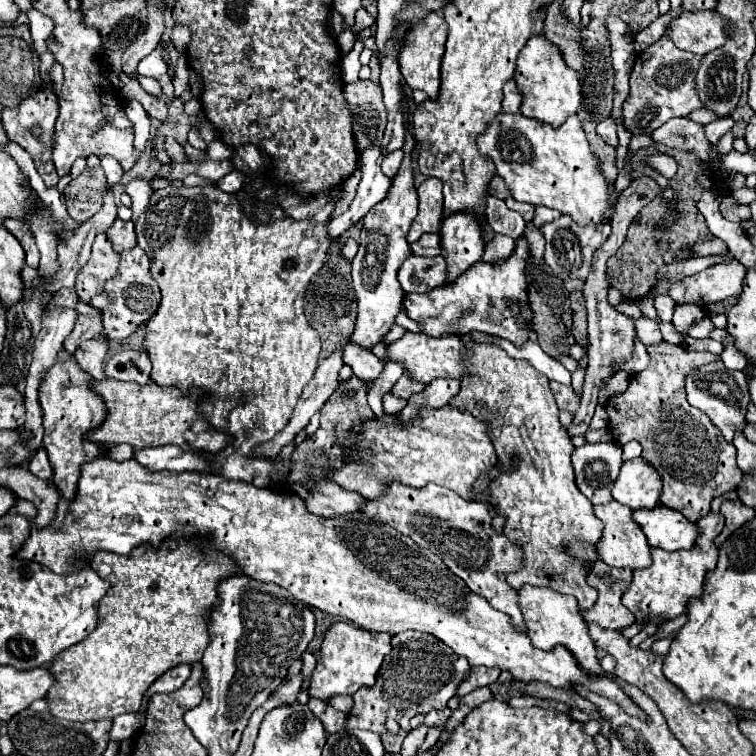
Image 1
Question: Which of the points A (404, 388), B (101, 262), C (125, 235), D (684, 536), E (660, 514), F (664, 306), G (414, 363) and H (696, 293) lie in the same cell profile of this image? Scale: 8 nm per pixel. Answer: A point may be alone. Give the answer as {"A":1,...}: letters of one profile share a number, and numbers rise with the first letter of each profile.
{"A":1,"B":2,"C":3,"D":4,"E":4,"F":5,"G":6,"H":7}

